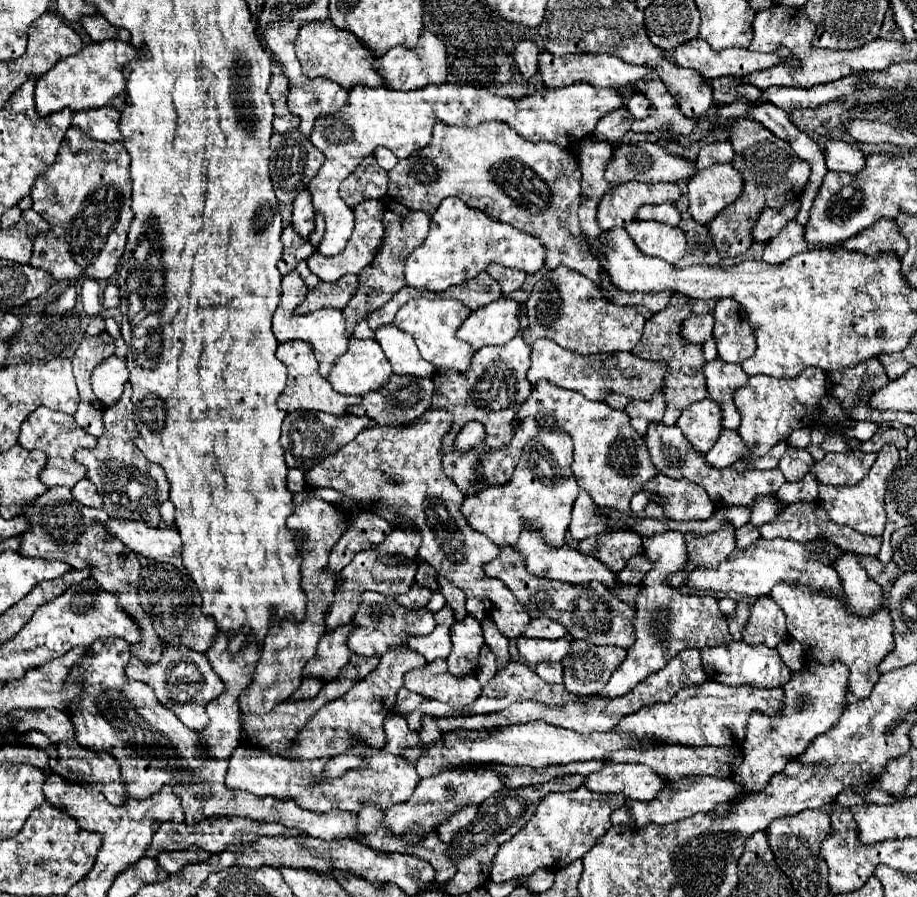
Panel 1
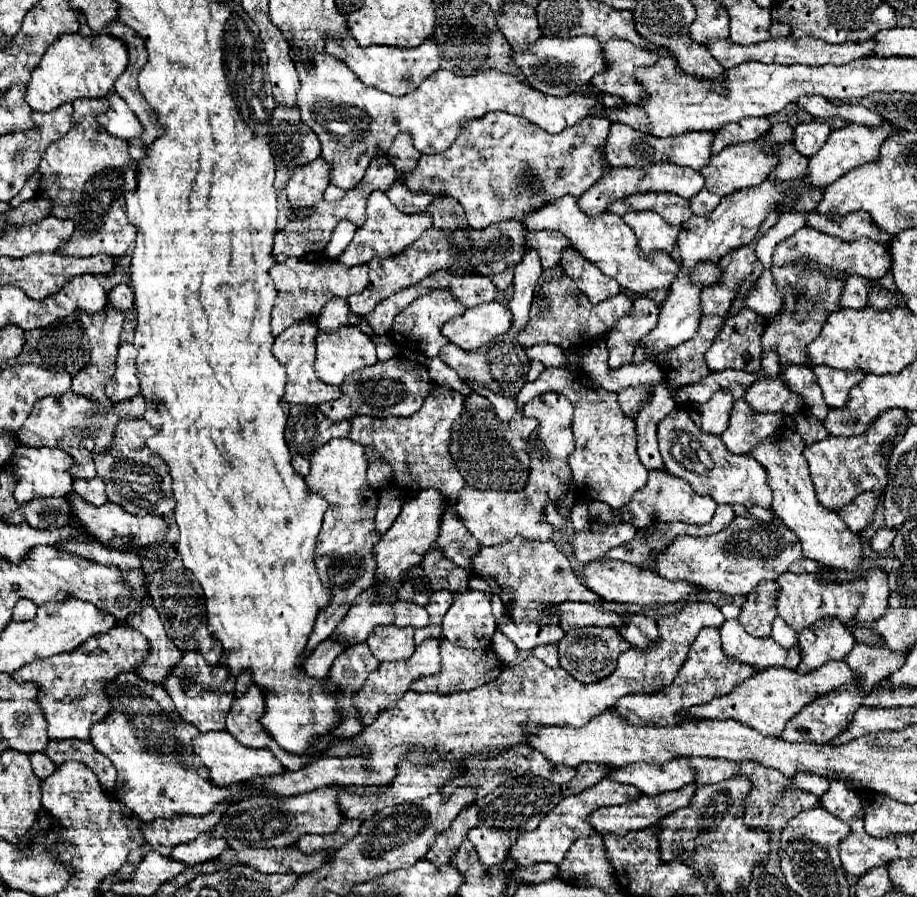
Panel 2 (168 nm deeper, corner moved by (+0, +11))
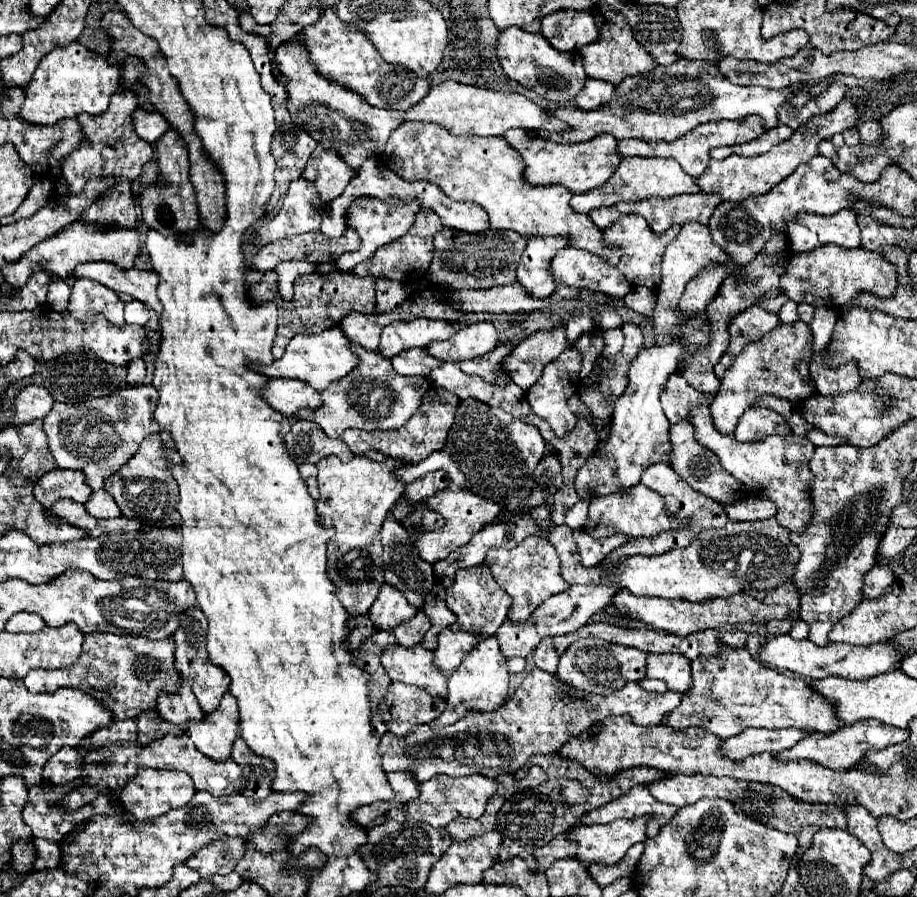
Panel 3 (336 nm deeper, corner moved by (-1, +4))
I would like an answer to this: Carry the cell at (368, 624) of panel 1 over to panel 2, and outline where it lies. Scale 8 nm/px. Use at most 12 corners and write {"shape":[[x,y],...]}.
{"shape":[[377,628],[367,644],[379,662],[415,652],[413,628]]}

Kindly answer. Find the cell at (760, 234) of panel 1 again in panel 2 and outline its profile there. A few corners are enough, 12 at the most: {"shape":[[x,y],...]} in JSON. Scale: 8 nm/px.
{"shape":[[849,124],[809,158],[807,182],[833,184],[851,168],[877,162],[897,126]]}

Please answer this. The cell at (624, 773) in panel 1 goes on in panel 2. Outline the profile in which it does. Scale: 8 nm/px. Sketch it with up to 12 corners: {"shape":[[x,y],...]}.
{"shape":[[687,758],[663,766],[631,764],[609,778],[647,796],[695,784]]}

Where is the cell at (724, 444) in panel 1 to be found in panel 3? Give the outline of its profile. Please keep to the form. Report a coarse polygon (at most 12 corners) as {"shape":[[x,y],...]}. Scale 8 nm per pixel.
{"shape":[[750,407],[738,419],[740,443],[788,435],[790,427],[772,409]]}

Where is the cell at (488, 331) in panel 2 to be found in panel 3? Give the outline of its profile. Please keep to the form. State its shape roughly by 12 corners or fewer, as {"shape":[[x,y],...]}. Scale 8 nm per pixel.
{"shape":[[492,321],[462,327],[430,343],[442,361],[476,359],[498,345]]}

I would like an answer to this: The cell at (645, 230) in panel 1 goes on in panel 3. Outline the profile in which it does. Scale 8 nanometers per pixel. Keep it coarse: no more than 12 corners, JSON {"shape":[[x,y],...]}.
{"shape":[[622,215],[606,237],[622,247],[618,269],[656,289],[664,249],[680,225],[654,233],[646,219]]}

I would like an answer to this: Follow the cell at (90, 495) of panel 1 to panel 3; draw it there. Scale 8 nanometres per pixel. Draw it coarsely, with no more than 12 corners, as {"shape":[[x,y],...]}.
{"shape":[[104,489],[90,495],[86,511],[98,519],[118,517],[120,509]]}

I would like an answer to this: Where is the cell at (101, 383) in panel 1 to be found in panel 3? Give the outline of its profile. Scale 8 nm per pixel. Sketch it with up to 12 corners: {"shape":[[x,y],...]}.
{"shape":[[132,359],[126,365],[126,383],[142,385],[146,365],[142,359]]}

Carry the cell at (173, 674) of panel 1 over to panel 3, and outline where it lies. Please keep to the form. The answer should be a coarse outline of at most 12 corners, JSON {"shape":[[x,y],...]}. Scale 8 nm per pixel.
{"shape":[[226,691],[218,709],[188,721],[188,737],[206,757],[230,757],[238,703]]}

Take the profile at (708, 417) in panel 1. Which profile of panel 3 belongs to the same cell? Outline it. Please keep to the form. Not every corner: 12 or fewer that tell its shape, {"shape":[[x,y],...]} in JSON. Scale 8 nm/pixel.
{"shape":[[776,327],[746,345],[710,405],[730,435],[758,395],[810,397],[794,367],[810,357],[810,327]]}

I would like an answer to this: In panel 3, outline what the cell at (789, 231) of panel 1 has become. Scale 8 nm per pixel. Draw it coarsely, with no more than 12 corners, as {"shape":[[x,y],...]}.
{"shape":[[838,245],[794,253],[780,291],[840,307],[858,291],[890,297],[896,267],[878,251]]}

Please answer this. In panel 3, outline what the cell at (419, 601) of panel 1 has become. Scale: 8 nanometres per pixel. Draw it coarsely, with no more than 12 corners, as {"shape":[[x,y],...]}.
{"shape":[[418,611],[400,623],[394,635],[400,645],[416,645],[430,619]]}

